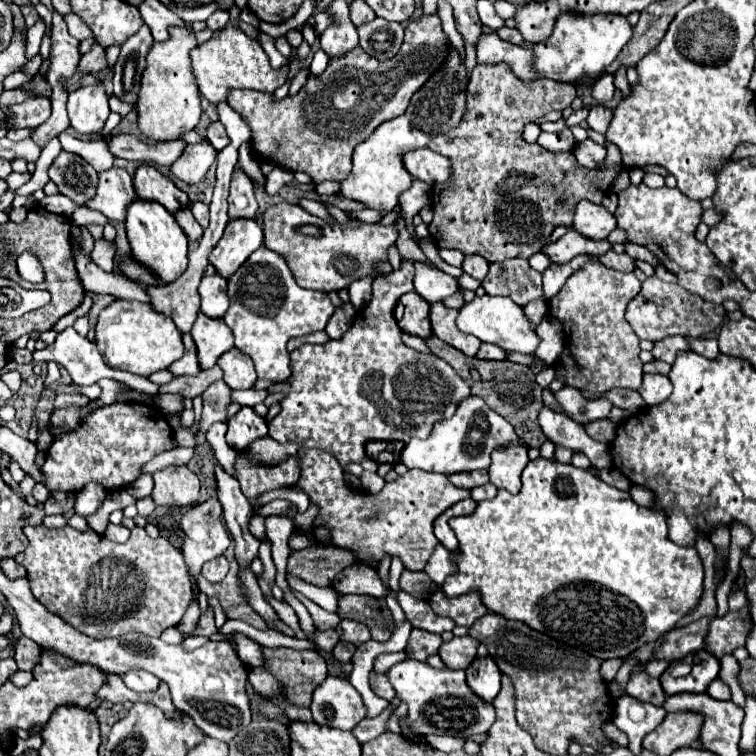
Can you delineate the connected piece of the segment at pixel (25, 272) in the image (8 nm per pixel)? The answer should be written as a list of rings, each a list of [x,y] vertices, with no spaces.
[[[24,251],[18,255],[18,273],[22,279],[26,279],[30,283],[44,281],[44,267],[40,265],[38,257],[32,251]]]

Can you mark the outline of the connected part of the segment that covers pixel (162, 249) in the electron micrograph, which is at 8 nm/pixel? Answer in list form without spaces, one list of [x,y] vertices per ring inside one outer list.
[[[134,199],[126,209],[126,235],[132,247],[132,255],[146,267],[150,267],[162,281],[172,283],[178,279],[188,267],[188,239],[180,225],[176,223],[174,215],[164,211],[156,201]]]

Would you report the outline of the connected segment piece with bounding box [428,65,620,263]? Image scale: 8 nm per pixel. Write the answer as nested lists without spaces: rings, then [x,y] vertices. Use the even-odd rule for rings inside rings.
[[[476,65],[468,83],[466,109],[460,125],[444,135],[434,137],[428,147],[452,163],[452,177],[432,187],[432,209],[434,219],[430,223],[430,237],[440,249],[458,249],[464,255],[482,255],[488,263],[522,257],[530,259],[548,241],[550,233],[558,225],[572,225],[572,209],[582,199],[600,203],[604,193],[610,189],[620,169],[600,167],[586,169],[578,165],[572,153],[550,153],[538,143],[526,143],[522,139],[524,125],[540,119],[548,111],[562,111],[570,107],[576,97],[572,83],[558,83],[552,79],[538,79],[524,83],[508,71],[506,65]]]

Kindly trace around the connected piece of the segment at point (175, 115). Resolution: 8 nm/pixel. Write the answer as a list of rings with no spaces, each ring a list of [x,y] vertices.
[[[170,27],[168,33],[170,39],[164,43],[154,43],[146,55],[142,87],[136,103],[140,131],[156,141],[172,141],[178,135],[192,131],[202,115],[200,93],[192,83],[192,67],[188,63],[190,51],[198,45],[198,41],[186,27]]]

